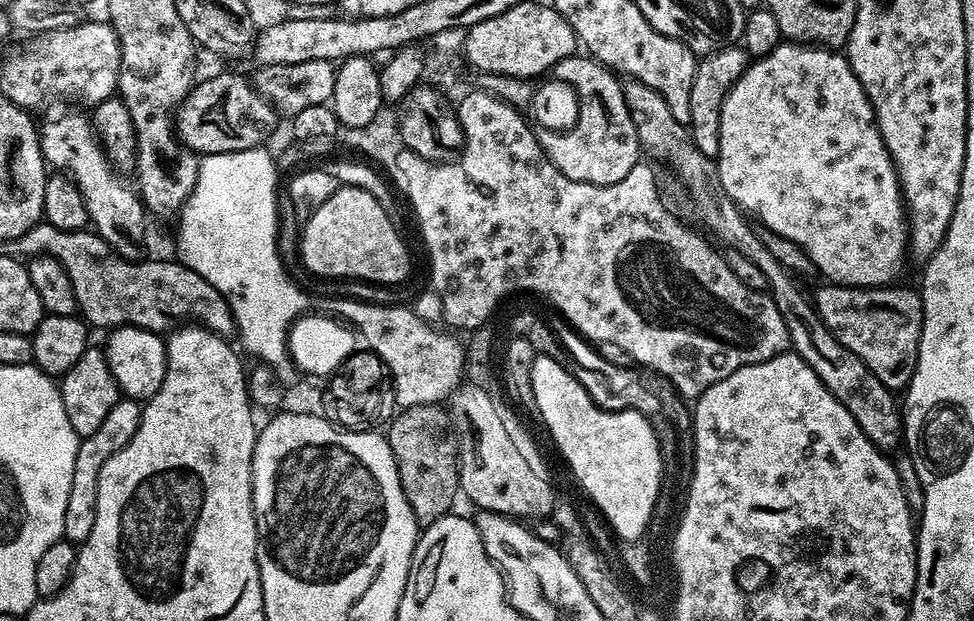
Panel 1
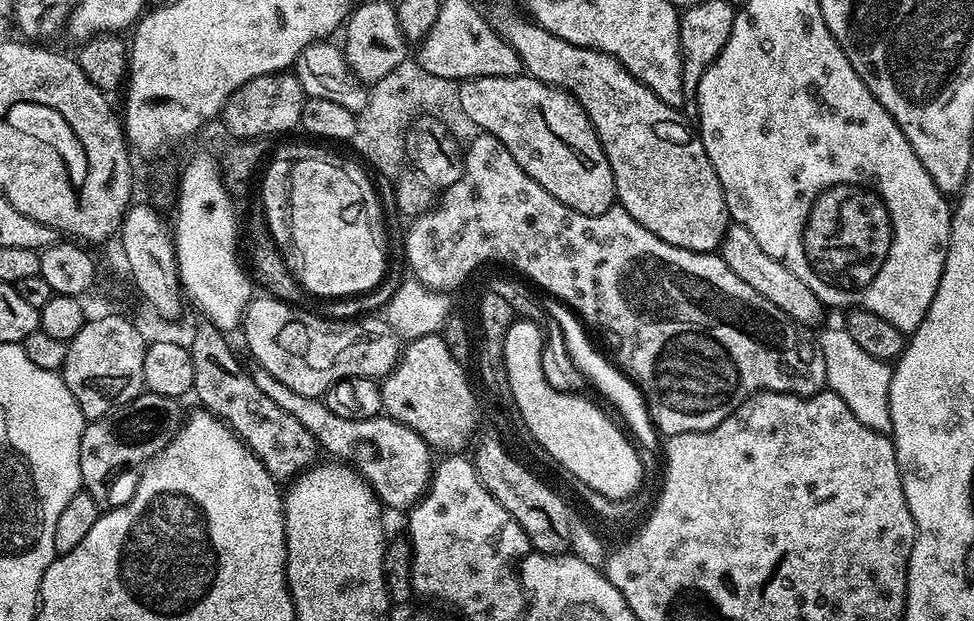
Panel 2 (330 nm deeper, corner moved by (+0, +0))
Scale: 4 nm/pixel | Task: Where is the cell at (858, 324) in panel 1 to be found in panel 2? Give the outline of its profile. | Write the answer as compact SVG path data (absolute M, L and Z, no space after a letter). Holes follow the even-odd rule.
M735 222L729 223L724 241L720 243L718 255L726 262L726 266L730 266L730 270L734 270L734 274L738 274L738 278L742 278L742 282L754 286L754 290L758 290L758 294L762 294L762 298L774 302L774 306L778 306L778 310L782 310L791 320L795 320L797 325L808 326L804 324L820 323L823 325L825 323L823 320L826 309L820 303L819 298L804 282L794 278L794 274L790 274L790 270L786 270L786 266L782 266L782 262L770 258L770 254L766 254L766 250L762 250L762 246L758 246L754 234L750 234L750 230L746 230L746 226Z

